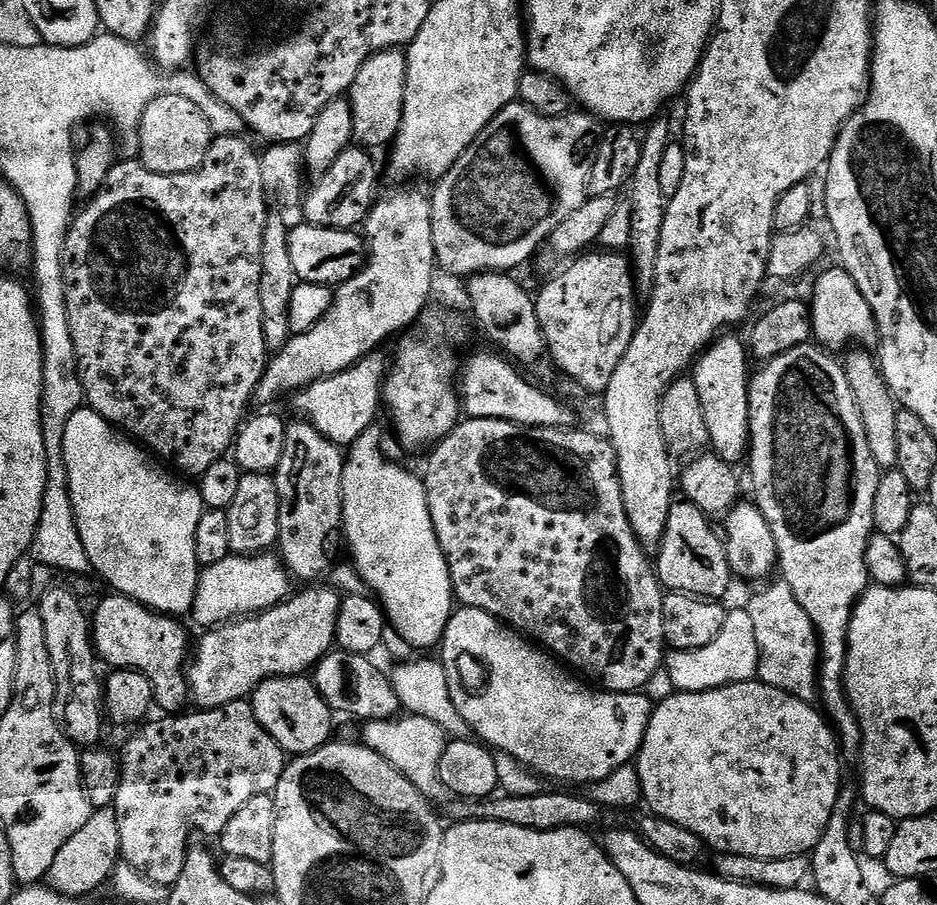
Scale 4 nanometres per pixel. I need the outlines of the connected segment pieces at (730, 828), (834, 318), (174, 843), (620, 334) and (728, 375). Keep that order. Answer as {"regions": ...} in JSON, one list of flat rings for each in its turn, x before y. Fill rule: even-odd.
{"regions":[[[759,679,747,680,741,684,731,684,725,688,715,688,709,692,676,692,671,694,664,701,657,703,652,710,652,717,648,723,648,729,644,735,644,741,640,747,640,755,636,757,634,761,637,774,640,775,641,790,643,792,643,803,648,804,647,811,654,816,660,816,663,820,669,820,674,822,678,826,682,826,682,830,690,830,697,836,701,842,706,842,712,848,717,848,717,853,731,854,734,856,753,856,754,858,786,858,787,856,803,856,811,853,813,846,818,842,818,838,822,838,822,834,826,830,826,822,830,822,830,814,834,810,836,800,840,797,842,791,842,785,840,785,840,760,842,761,842,753,840,751,840,745,838,743,838,736,834,731,833,725,829,723,827,719,819,711,815,712,813,705,806,701,798,699,798,697,792,696,788,692,783,692,780,689,775,689,774,686,766,685,760,682]],[[835,266,824,272,812,288,810,311,812,314,812,334,817,345,828,350,849,346,872,346,877,343,876,319,870,310,870,302,862,298,862,290,854,282,851,274,843,267],[847,344,852,344,848,345],[872,344,872,345,868,345]],[[236,700,234,703,228,703,226,706,196,710,193,713,188,716,184,716,185,714,164,716,160,718,162,720,156,720,157,718,154,718,143,723,136,730,138,732,127,740,122,750,120,749,118,756,121,763,121,773,118,794,116,795,113,807,118,814,119,834,122,839,122,846,120,847,121,857,136,872,143,874,148,881,167,888,175,885,179,875,182,874,185,858,188,856,188,850,192,844,190,840,195,833,204,836,216,836,224,831,220,836,220,844,224,847,224,850,222,850,224,856,247,858,249,862,262,862,266,865,271,865,272,859,274,858,276,801,269,794,275,791,278,782,281,780,288,761,287,753,281,750,281,747,274,741,274,738,271,738,269,732,258,722,257,716,254,714,249,701]],[[592,250,579,258,561,276,556,276,535,297,538,322,542,326,547,355,577,384,588,392,602,394,618,370,618,362,626,354,636,333,638,308,636,281,632,279,632,265,627,255,616,250]],[[724,334,712,341,703,352,700,359,696,361,691,369,690,378,694,386,698,386,698,398,702,398,702,415,706,417,706,430,710,441,710,448,726,463,736,466,739,460,749,455,750,452,750,421,748,418,748,382,750,379,750,368,748,372,748,360,750,352,743,339,736,336]]]}

